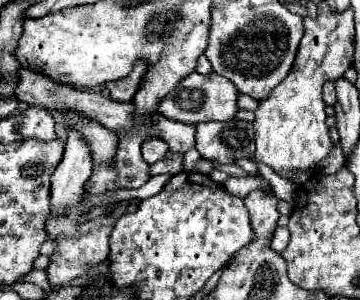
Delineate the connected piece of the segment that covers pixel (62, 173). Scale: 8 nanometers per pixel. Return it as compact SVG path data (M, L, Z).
M68 125L68 139L66 139L66 149L64 149L64 159L60 161L60 165L56 167L54 175L52 175L52 193L50 193L50 209L52 211L60 211L60 215L64 215L64 209L74 205L78 199L84 197L84 185L92 175L92 149L88 147L88 141L76 131L76 127Z

